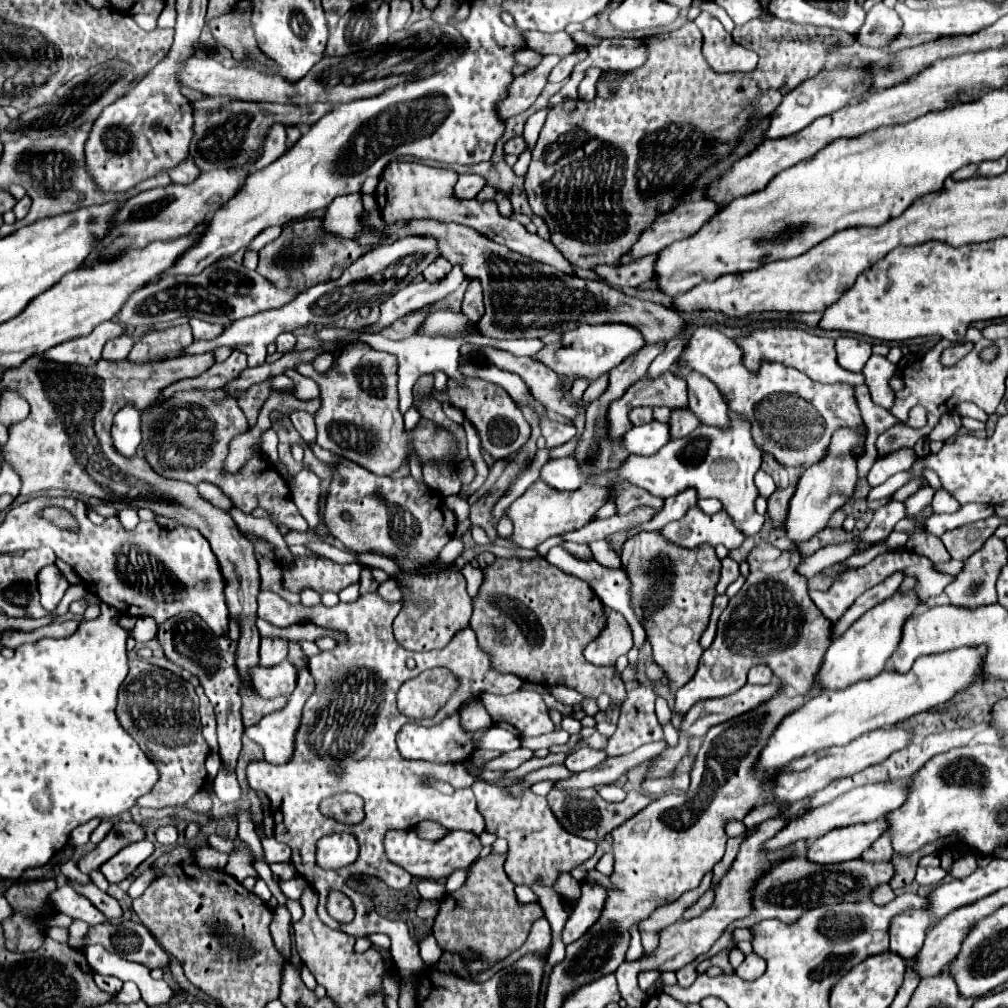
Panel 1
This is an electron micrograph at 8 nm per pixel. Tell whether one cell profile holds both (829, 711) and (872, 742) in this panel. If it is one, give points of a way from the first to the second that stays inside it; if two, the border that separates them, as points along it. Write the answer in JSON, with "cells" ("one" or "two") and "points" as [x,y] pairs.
{"cells":"two","points":[[800,758],[830,746],[845,746],[852,742],[852,740],[859,738],[862,734],[897,725]]}

